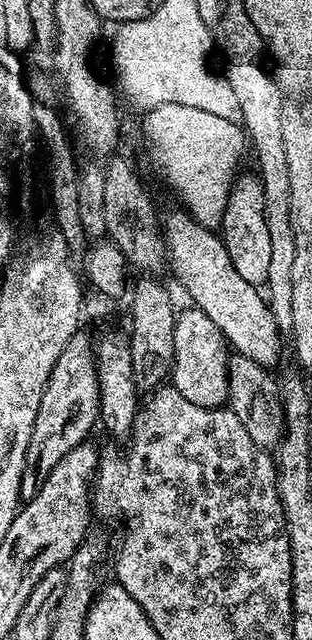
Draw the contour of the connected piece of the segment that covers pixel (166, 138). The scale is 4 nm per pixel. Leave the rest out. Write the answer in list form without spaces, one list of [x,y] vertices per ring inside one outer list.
[[[160,105],[159,107],[153,107],[152,110],[145,112],[144,118],[146,119],[142,123],[142,131],[146,134],[146,139],[150,142],[150,155],[154,158],[154,163],[158,166],[160,174],[166,178],[166,183],[171,187],[172,190],[178,194],[178,199],[181,206],[188,214],[194,218],[197,223],[204,225],[205,227],[214,229],[221,224],[222,214],[226,208],[227,203],[231,202],[232,186],[230,187],[230,177],[237,167],[238,162],[242,159],[242,154],[247,154],[248,151],[248,140],[246,138],[245,130],[239,124],[233,123],[232,121],[224,121],[224,117],[216,117],[216,113],[204,113],[204,109],[192,109],[192,105]]]

